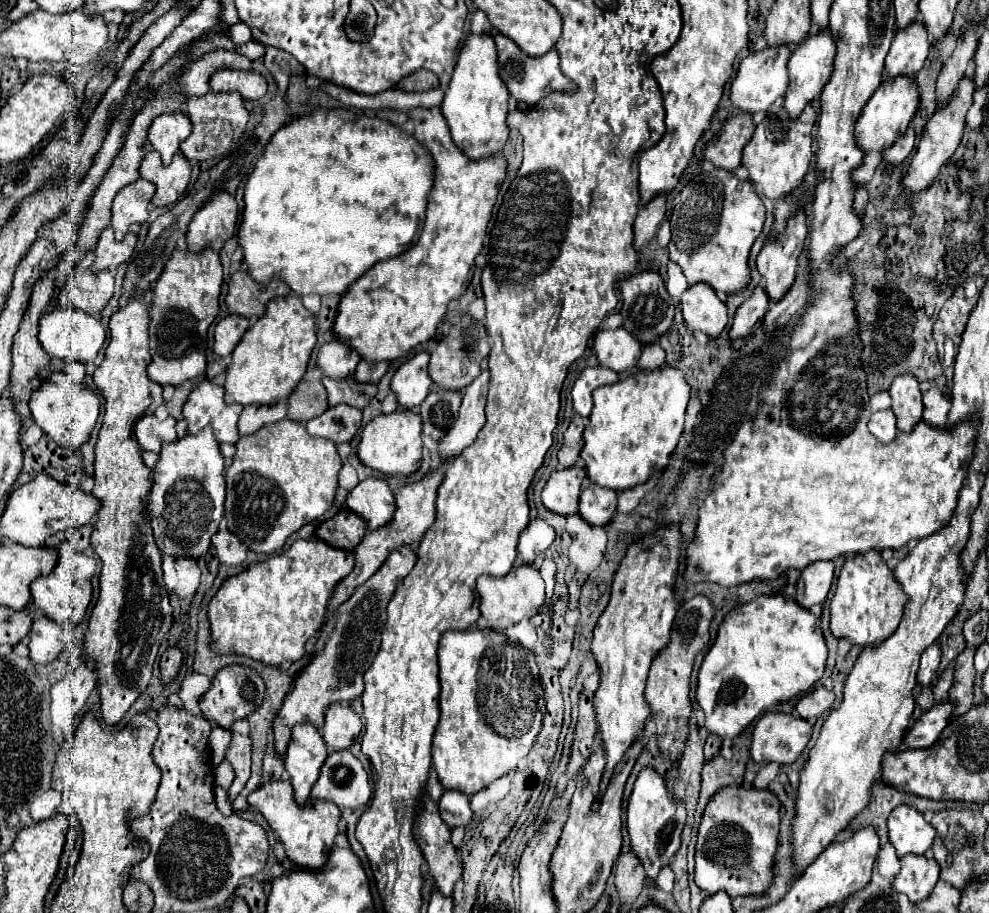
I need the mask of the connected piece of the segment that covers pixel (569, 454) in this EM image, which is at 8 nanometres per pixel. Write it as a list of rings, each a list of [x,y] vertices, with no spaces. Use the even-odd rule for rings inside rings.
[[[574,416],[572,422],[570,422],[570,426],[568,426],[568,430],[564,432],[564,444],[562,444],[560,452],[558,452],[558,460],[560,460],[560,464],[562,464],[564,468],[574,466],[576,458],[580,456],[580,450],[582,450],[582,446],[584,446],[584,440],[582,440],[584,426],[586,426],[586,424],[584,424],[584,418]]]

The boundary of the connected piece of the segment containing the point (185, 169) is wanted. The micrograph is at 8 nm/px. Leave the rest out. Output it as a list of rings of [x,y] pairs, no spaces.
[[[156,150],[146,154],[146,158],[140,164],[140,176],[144,180],[150,180],[152,184],[156,184],[156,194],[152,198],[152,204],[154,206],[174,204],[188,188],[190,170],[192,170],[192,166],[184,158],[182,152],[174,154],[174,160],[170,162],[170,166],[162,164]]]

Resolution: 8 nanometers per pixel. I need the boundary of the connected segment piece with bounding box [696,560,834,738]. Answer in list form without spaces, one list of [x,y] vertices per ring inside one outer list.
[[[812,562],[802,570],[796,584],[796,600],[782,594],[758,596],[726,614],[718,628],[718,636],[702,662],[696,690],[710,734],[736,738],[752,724],[752,720],[764,714],[768,706],[788,702],[820,680],[828,648],[822,636],[820,618],[806,608],[826,600],[832,578],[834,562]]]

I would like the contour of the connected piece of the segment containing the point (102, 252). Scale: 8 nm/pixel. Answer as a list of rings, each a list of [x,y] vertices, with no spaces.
[[[106,228],[102,232],[102,236],[98,238],[98,244],[96,244],[96,258],[92,262],[92,270],[94,272],[100,272],[100,270],[114,270],[116,266],[124,264],[130,260],[132,252],[134,252],[134,246],[136,246],[136,234],[134,232],[128,232],[124,236],[124,240],[116,240],[114,238],[114,230],[112,228]]]

